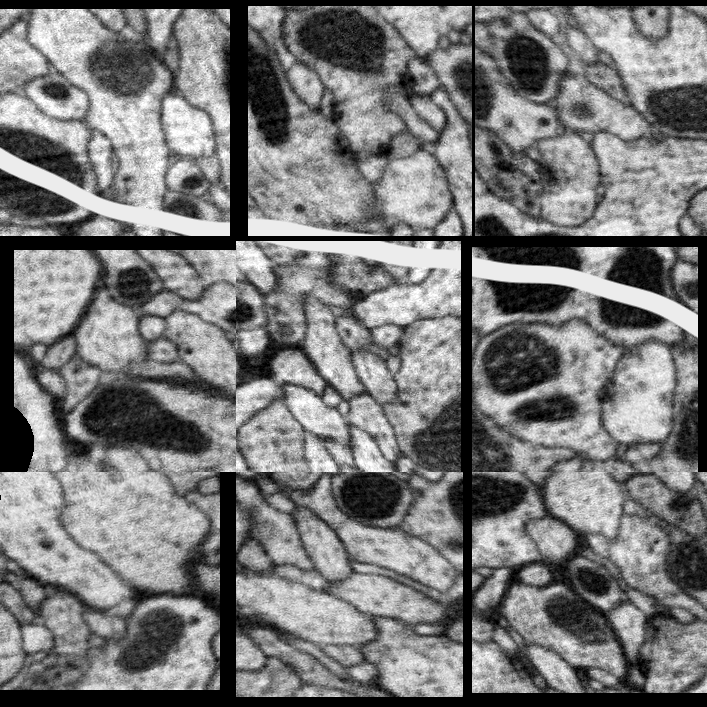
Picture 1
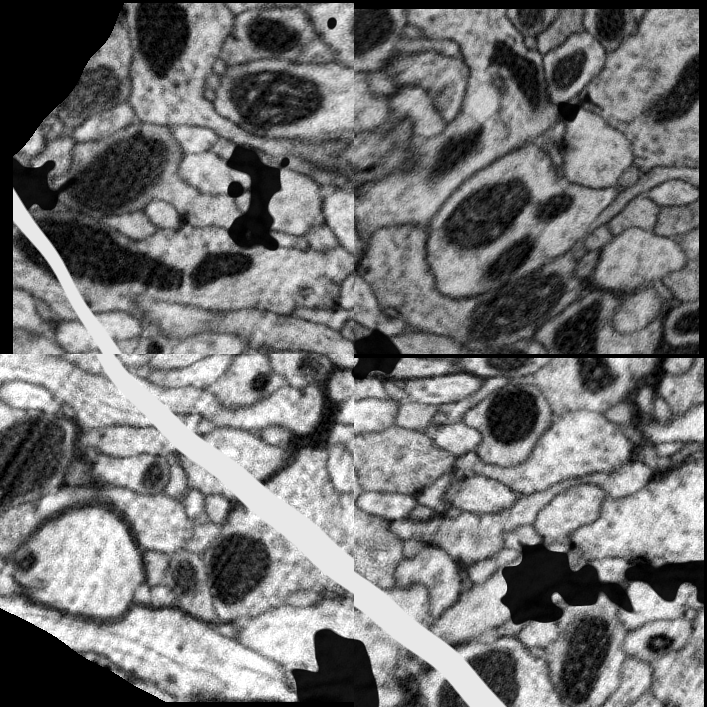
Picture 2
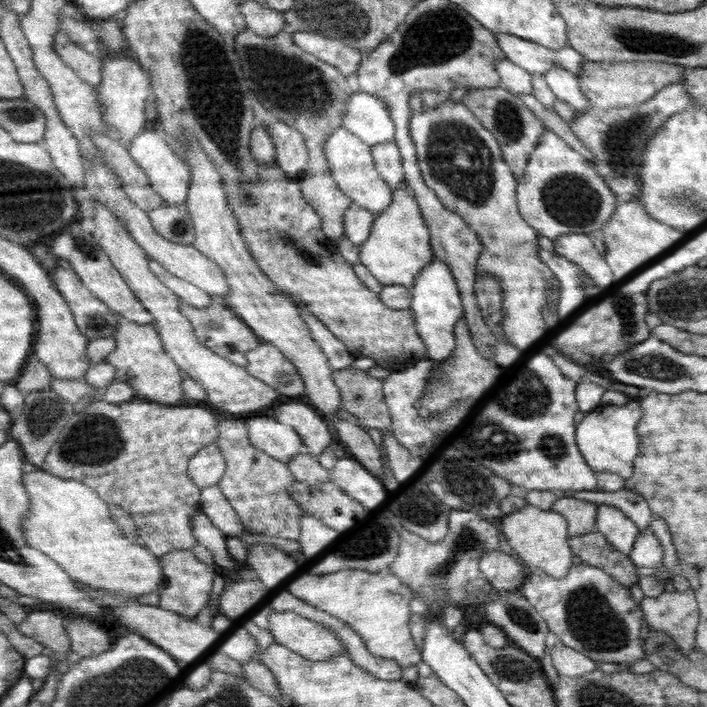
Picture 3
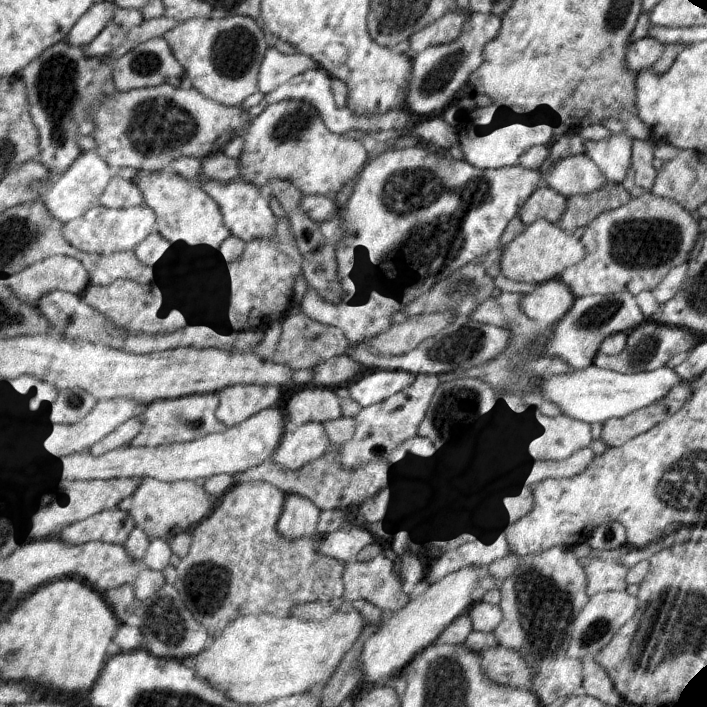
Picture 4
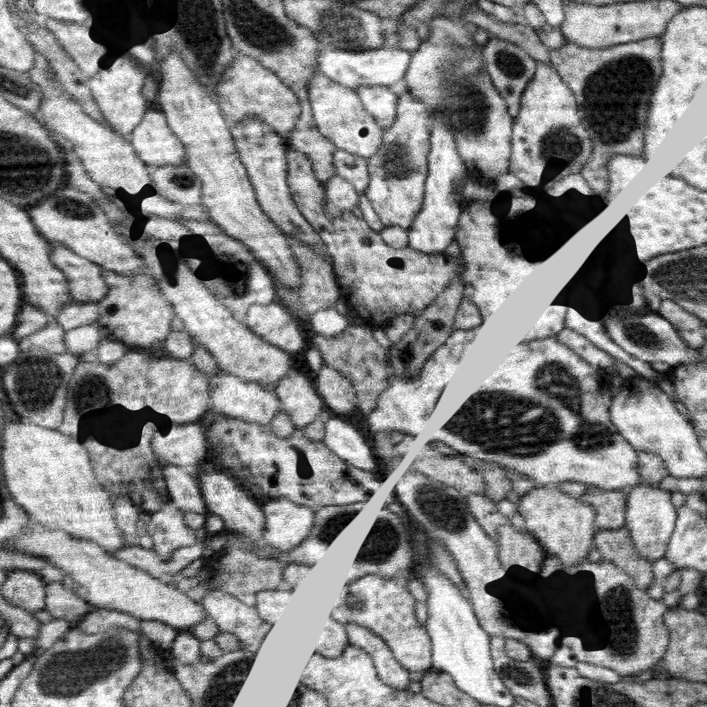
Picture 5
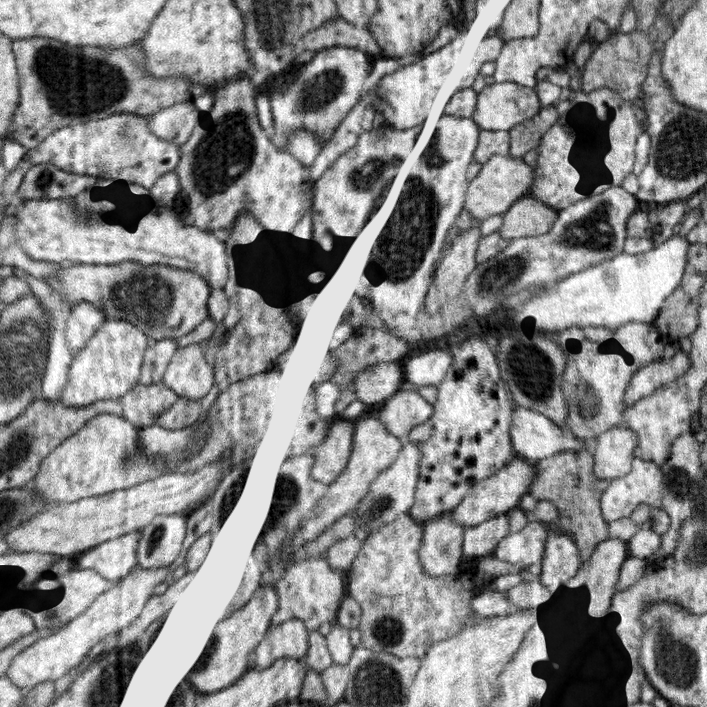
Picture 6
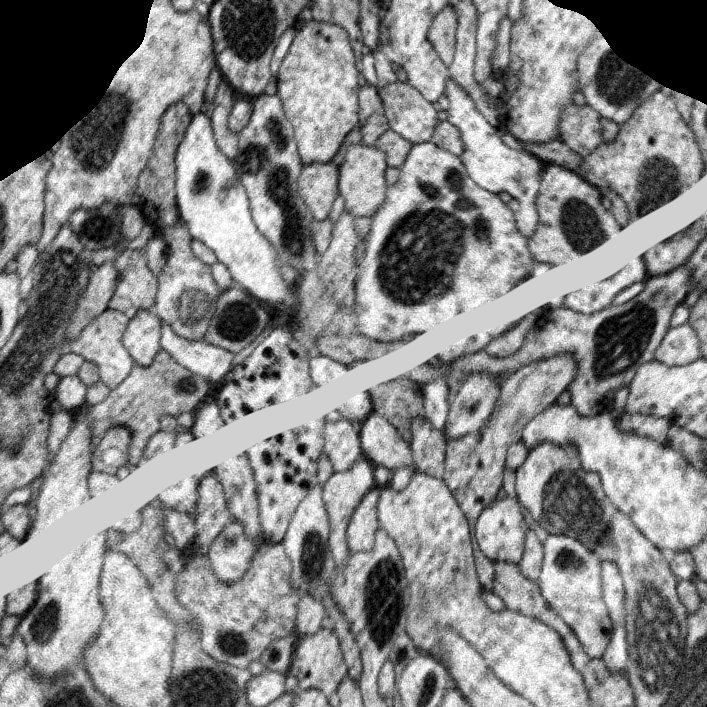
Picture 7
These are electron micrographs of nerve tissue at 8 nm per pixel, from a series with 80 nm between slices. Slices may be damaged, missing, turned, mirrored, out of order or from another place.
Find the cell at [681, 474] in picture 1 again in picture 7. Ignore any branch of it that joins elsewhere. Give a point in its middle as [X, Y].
[412, 116]

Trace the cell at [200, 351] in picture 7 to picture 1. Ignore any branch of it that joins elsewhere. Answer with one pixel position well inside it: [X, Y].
[323, 466]

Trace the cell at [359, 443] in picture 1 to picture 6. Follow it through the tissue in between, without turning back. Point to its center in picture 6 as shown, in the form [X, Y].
[424, 368]

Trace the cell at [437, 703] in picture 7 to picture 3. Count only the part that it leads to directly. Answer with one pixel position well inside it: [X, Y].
[178, 227]

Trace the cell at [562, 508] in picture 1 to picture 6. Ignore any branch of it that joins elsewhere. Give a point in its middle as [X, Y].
[504, 177]

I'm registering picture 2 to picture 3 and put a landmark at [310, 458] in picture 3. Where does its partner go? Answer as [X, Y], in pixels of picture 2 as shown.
[390, 407]

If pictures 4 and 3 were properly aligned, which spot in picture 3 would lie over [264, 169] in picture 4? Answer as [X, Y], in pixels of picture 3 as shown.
[489, 285]

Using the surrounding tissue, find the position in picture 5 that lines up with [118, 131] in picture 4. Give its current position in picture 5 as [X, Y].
[441, 74]

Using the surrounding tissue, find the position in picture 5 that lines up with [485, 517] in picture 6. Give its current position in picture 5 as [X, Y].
[198, 484]

